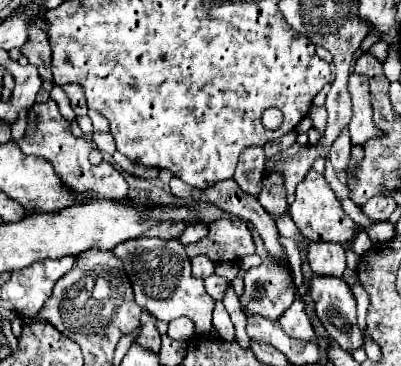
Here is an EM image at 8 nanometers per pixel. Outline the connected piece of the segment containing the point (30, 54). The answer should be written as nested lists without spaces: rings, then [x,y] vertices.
[[[32,26],[30,28],[30,38],[28,42],[22,46],[22,54],[28,58],[30,64],[36,64],[38,70],[40,70],[40,78],[42,80],[52,80],[52,72],[50,72],[50,42],[48,42],[48,36],[38,28],[38,26]]]

